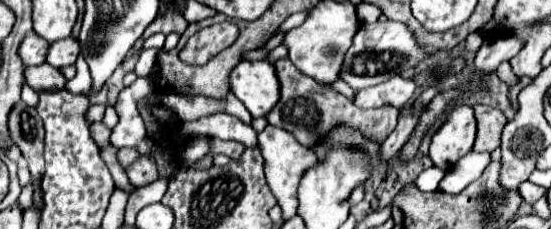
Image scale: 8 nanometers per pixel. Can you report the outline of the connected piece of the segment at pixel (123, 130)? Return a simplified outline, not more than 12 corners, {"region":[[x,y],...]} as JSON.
{"region":[[148,77],[120,91],[120,121],[110,141],[116,149],[138,147],[146,139],[136,99],[154,91]]}

